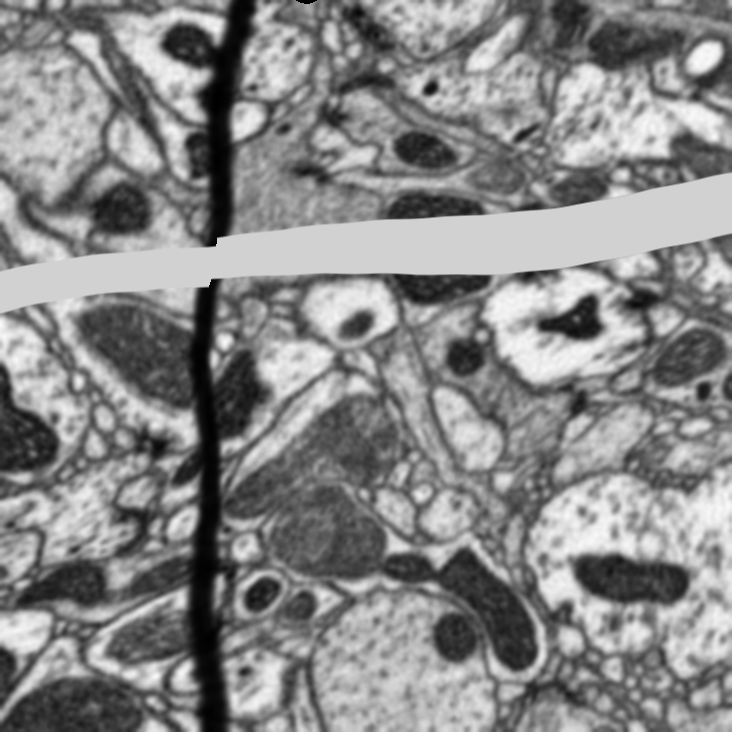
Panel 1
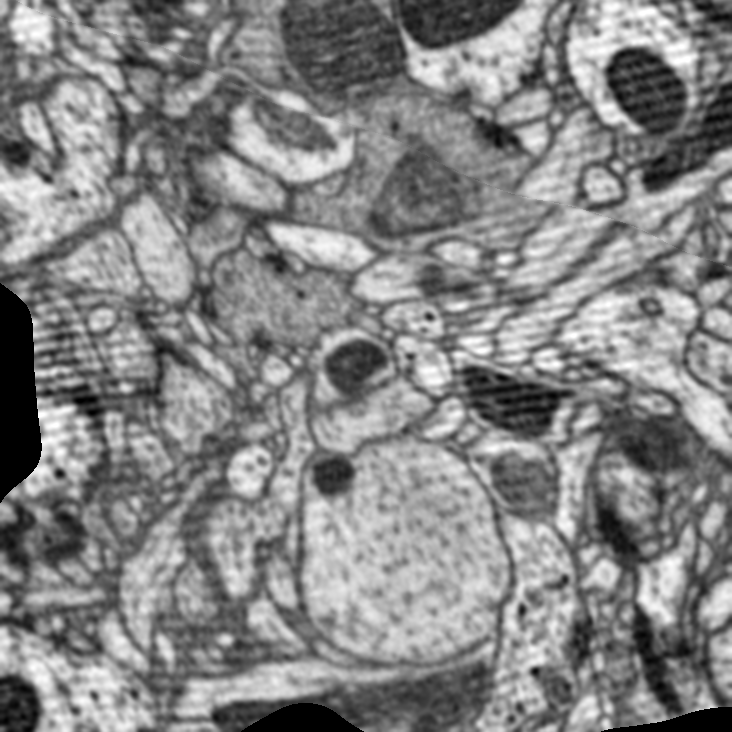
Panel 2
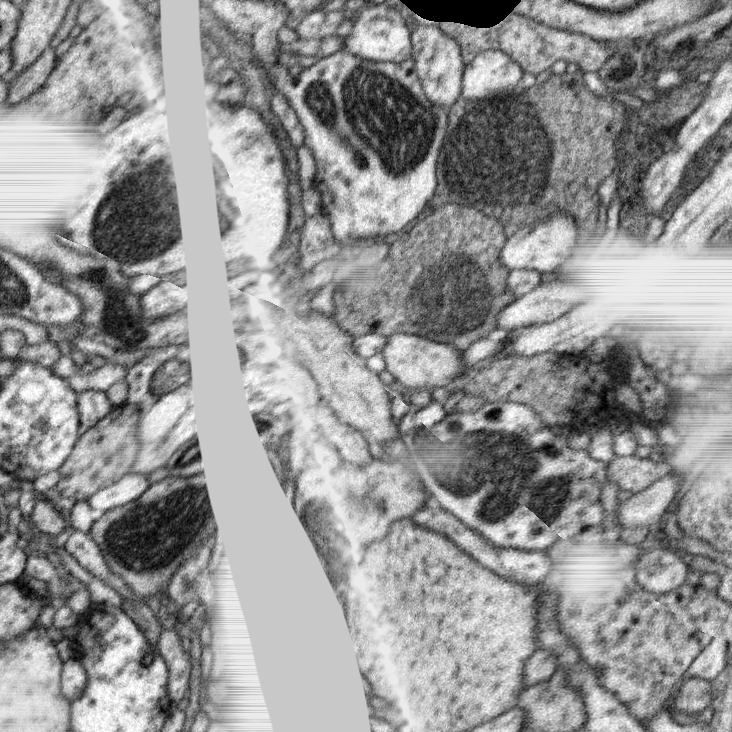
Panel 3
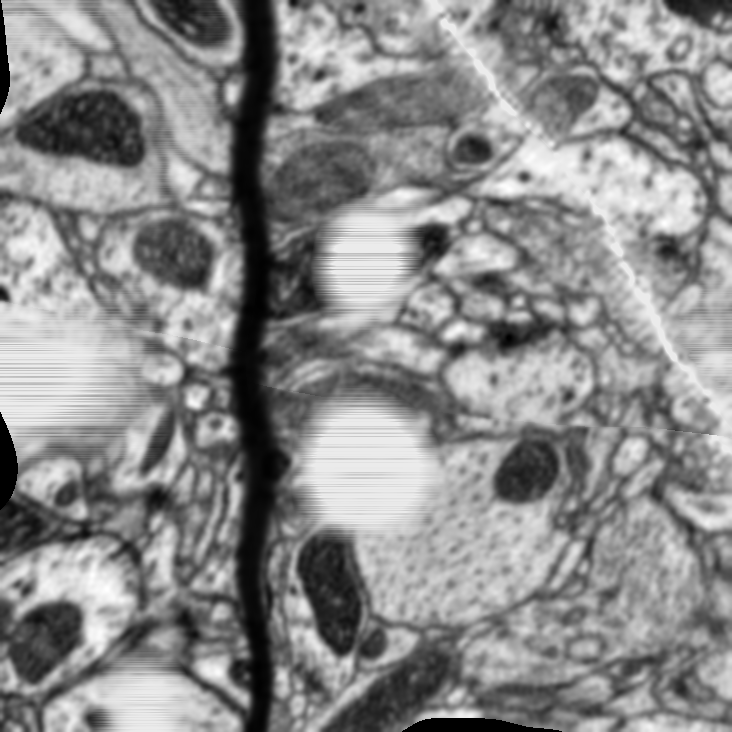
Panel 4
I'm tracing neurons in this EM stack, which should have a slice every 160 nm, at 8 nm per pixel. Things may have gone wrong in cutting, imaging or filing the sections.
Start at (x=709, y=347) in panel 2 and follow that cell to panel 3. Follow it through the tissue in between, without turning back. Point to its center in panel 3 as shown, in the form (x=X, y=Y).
(x=102, y=456)

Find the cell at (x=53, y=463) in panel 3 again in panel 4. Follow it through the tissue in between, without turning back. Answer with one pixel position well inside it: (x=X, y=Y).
(x=161, y=370)

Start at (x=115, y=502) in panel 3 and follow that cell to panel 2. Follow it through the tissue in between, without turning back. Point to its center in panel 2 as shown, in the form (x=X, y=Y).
(x=656, y=405)

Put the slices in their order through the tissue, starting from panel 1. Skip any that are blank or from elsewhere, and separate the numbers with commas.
1, 4, 2, 3

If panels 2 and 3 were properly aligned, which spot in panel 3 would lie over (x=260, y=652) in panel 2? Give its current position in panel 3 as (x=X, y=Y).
(x=605, y=715)

